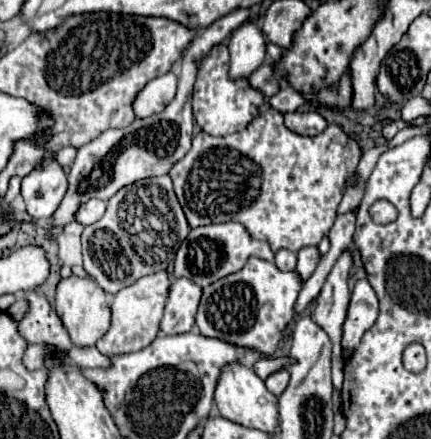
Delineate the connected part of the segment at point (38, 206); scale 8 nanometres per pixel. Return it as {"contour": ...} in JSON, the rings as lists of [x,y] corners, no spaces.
{"contour":[[[45,155],[43,169],[33,171],[21,183],[21,195],[27,205],[27,213],[33,219],[49,219],[61,205],[67,193],[67,177],[61,165]]]}

